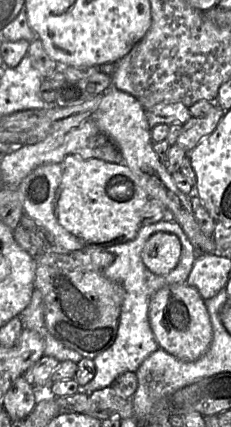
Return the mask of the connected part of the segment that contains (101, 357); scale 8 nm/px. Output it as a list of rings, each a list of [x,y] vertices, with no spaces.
[[[159,224],[159,225],[141,225],[139,228],[139,231],[136,235],[136,237],[130,241],[120,243],[120,244],[115,244],[106,247],[106,251],[114,255],[114,261],[113,263],[106,269],[104,269],[103,275],[112,280],[120,283],[124,290],[125,290],[125,297],[124,301],[122,303],[121,307],[121,313],[120,313],[120,318],[119,318],[119,325],[118,325],[118,331],[117,331],[117,336],[115,339],[115,342],[111,347],[109,347],[107,350],[96,356],[93,361],[95,363],[96,367],[96,373],[92,381],[90,381],[87,385],[82,387],[81,391],[84,391],[88,397],[91,393],[93,393],[96,390],[100,390],[106,387],[111,387],[112,383],[114,380],[120,376],[121,374],[125,372],[136,372],[139,366],[142,364],[142,362],[149,357],[153,352],[158,350],[160,347],[154,337],[154,334],[152,332],[150,322],[149,322],[149,306],[150,306],[150,301],[153,297],[153,295],[160,290],[161,288],[171,285],[171,284],[178,284],[178,283],[185,283],[184,279],[184,268],[183,268],[183,263],[182,263],[182,250],[181,250],[181,257],[180,260],[177,264],[177,266],[172,269],[168,274],[165,275],[156,275],[152,273],[143,263],[141,259],[141,251],[142,248],[145,244],[145,242],[149,239],[149,237],[159,231],[165,231],[172,233],[176,235],[182,245],[182,237],[179,233],[177,233],[175,230],[171,230],[168,228],[168,224]]]

